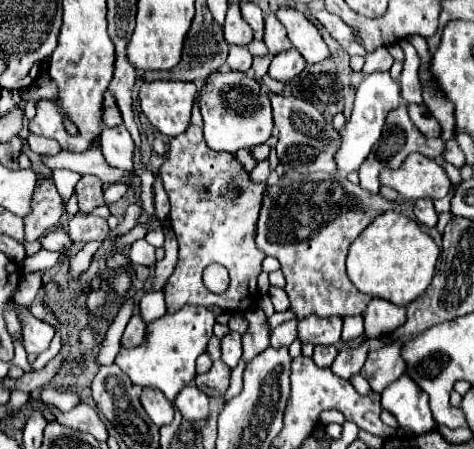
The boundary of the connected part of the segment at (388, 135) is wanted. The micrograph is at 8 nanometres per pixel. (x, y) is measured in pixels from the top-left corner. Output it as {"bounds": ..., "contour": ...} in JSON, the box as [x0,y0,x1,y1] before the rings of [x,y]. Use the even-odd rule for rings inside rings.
{"bounds":[359,104,443,194],"contour":[[[401,104],[397,110],[389,112],[389,118],[385,120],[385,130],[379,138],[379,142],[373,146],[371,154],[365,158],[365,162],[359,168],[359,178],[361,178],[361,188],[365,188],[371,194],[379,194],[379,172],[383,168],[399,168],[403,164],[403,160],[411,154],[411,152],[419,152],[427,158],[439,160],[441,158],[441,150],[443,150],[443,140],[441,138],[427,138],[423,136],[415,124],[411,124],[411,118],[407,114],[407,104]]]}

